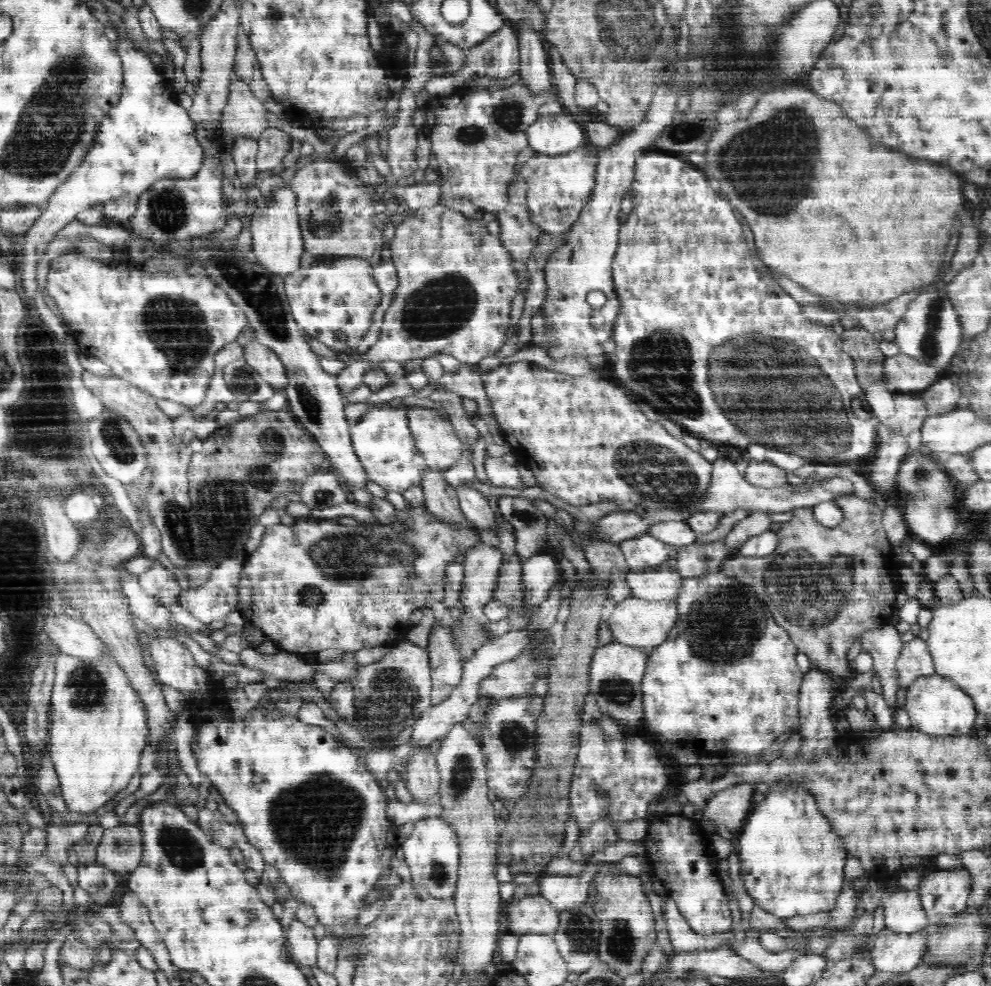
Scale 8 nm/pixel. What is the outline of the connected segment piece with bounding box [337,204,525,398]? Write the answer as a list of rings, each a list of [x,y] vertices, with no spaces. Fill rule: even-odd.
[[[435,204],[431,207],[418,209],[415,211],[414,216],[406,215],[405,219],[395,227],[395,235],[394,238],[389,241],[390,249],[387,256],[395,264],[398,284],[396,290],[393,292],[390,308],[388,308],[386,314],[384,314],[384,322],[382,322],[382,330],[380,330],[380,340],[364,354],[362,360],[354,360],[352,364],[346,365],[346,367],[338,373],[337,383],[338,387],[340,387],[340,393],[344,395],[344,398],[349,396],[350,391],[353,391],[357,386],[363,384],[362,376],[364,376],[366,370],[378,370],[378,368],[380,368],[380,362],[386,362],[386,360],[392,360],[392,362],[399,362],[402,364],[402,362],[410,362],[411,360],[414,360],[414,358],[424,359],[430,356],[435,357],[436,354],[442,353],[452,355],[463,364],[477,365],[482,358],[494,356],[494,354],[504,346],[504,343],[508,340],[506,332],[508,332],[508,328],[510,328],[512,300],[514,300],[514,296],[516,296],[519,291],[523,290],[525,281],[516,275],[516,271],[514,271],[514,267],[512,267],[513,258],[504,248],[502,239],[499,235],[494,236],[486,229],[488,222],[493,221],[494,219],[496,219],[495,213],[483,212],[481,218],[468,218],[460,212],[454,212],[451,206],[447,207]]]

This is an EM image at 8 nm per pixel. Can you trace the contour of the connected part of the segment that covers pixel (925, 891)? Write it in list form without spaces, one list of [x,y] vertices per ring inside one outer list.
[[[961,863],[957,868],[927,871],[922,876],[917,891],[931,924],[966,908],[972,886],[970,877],[969,870]]]

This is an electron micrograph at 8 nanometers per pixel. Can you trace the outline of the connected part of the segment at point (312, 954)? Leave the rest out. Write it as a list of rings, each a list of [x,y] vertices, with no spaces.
[[[294,919],[290,926],[287,926],[286,938],[294,960],[304,966],[312,967],[317,964],[318,940],[314,937],[311,926]]]

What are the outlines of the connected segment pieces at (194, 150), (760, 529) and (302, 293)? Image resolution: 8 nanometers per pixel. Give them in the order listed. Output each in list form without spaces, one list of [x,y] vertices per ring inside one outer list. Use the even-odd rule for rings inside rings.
[[[119,38],[115,42],[118,55],[122,60],[124,88],[119,99],[119,104],[110,110],[110,113],[98,124],[94,134],[94,144],[91,145],[86,156],[67,180],[54,191],[48,202],[44,202],[39,219],[28,229],[23,236],[22,283],[25,294],[32,300],[37,292],[36,268],[38,262],[44,258],[48,244],[58,230],[70,224],[76,214],[81,210],[105,203],[110,199],[120,199],[121,196],[130,195],[138,197],[147,192],[152,184],[162,179],[186,179],[195,176],[201,171],[204,151],[200,148],[194,136],[194,121],[182,106],[172,104],[172,96],[166,90],[167,86],[161,78],[161,67],[150,61],[149,56],[138,50],[132,40]]]
[[[754,511],[748,518],[738,521],[738,524],[726,536],[729,555],[735,555],[742,544],[751,537],[770,531],[770,525],[773,523],[770,515],[768,512]]]
[[[340,257],[336,262],[300,267],[284,278],[285,293],[292,314],[300,326],[318,342],[336,352],[356,348],[372,326],[374,312],[382,302],[380,287],[373,275],[373,266],[360,257]]]

